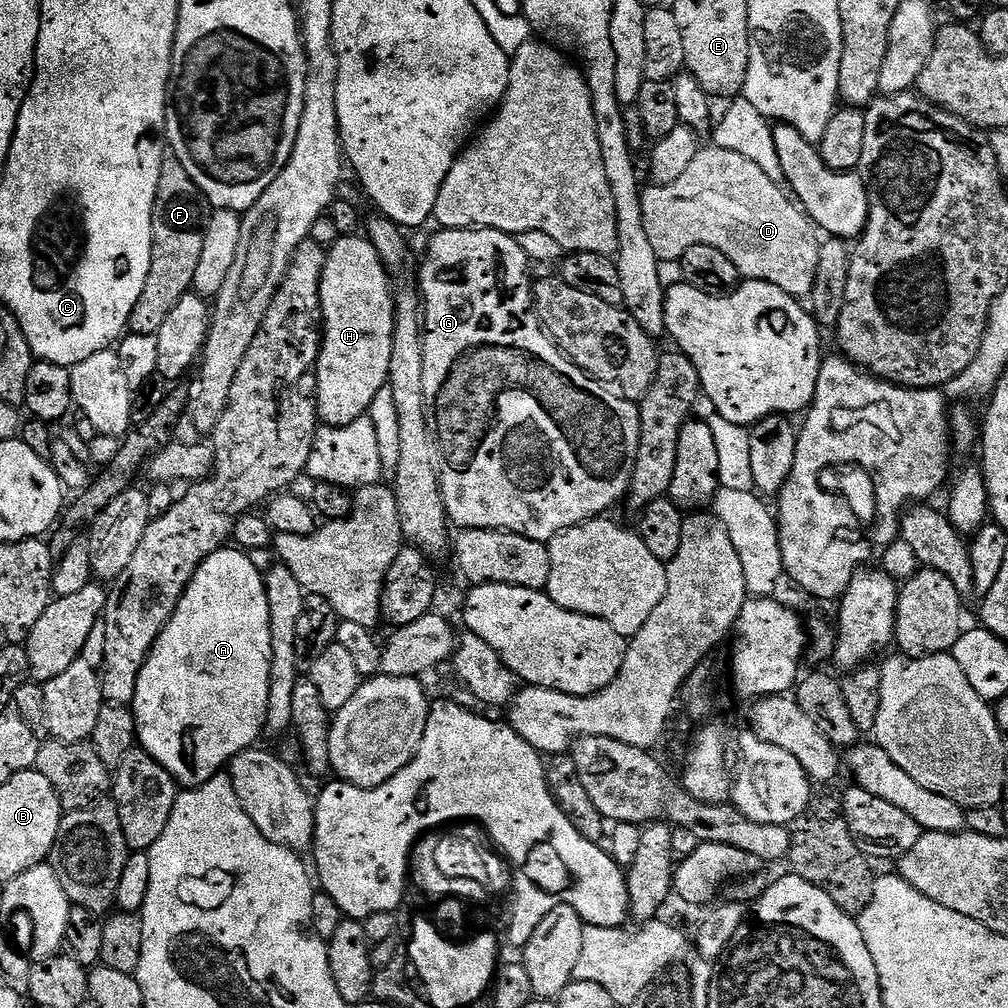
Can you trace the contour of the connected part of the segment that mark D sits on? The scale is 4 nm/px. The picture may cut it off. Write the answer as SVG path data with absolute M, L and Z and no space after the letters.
M704 146L678 182L651 187L643 189L642 214L659 260L679 260L690 246L714 246L738 266L741 277L770 282L797 298L810 296L822 243L818 229L799 203L750 158Z

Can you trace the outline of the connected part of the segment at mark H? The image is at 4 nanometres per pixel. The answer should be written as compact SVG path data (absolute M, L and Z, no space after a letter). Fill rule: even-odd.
M363 235L341 236L337 244L333 244L328 257L326 258L326 266L322 274L322 282L320 283L320 311L322 313L322 339L320 341L320 356L316 360L316 391L314 399L316 401L316 410L319 419L323 421L329 428L337 428L338 426L346 426L350 422L354 422L358 417L367 413L368 407L374 402L374 398L378 394L378 390L382 390L388 383L388 371L390 370L390 350L392 349L392 339L394 338L394 310L396 302L394 299L394 284L388 281L390 276L389 269L384 267L380 261L375 246L368 241Z

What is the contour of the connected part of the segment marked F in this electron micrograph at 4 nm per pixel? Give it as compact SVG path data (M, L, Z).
M165 155L162 162L162 174L158 174L158 194L154 198L154 214L152 215L152 257L150 258L150 274L146 274L146 286L142 286L142 295L138 298L138 303L134 305L134 310L130 310L130 318L128 319L127 331L131 334L150 334L155 336L158 330L162 330L162 322L166 322L166 317L170 315L170 310L174 310L174 306L178 306L178 302L182 302L182 298L189 295L193 291L192 283L194 282L194 273L198 270L198 257L202 254L202 242L206 242L206 230L208 229L208 217L210 215L210 205L207 198L202 194L202 190L198 190L198 186L194 182L194 178L190 178L190 174L186 174L186 166L182 166L182 162L178 162L178 158L174 155Z

